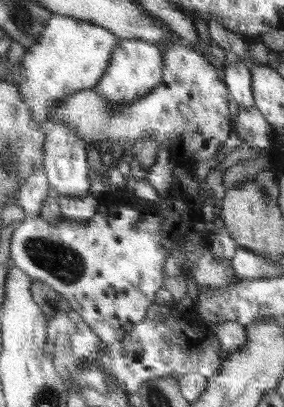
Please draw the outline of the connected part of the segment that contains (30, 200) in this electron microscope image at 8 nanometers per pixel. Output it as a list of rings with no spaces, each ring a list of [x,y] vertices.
[[[36,167],[30,174],[26,184],[20,187],[18,196],[18,209],[25,217],[38,217],[44,201],[48,198],[50,184],[44,168]]]

